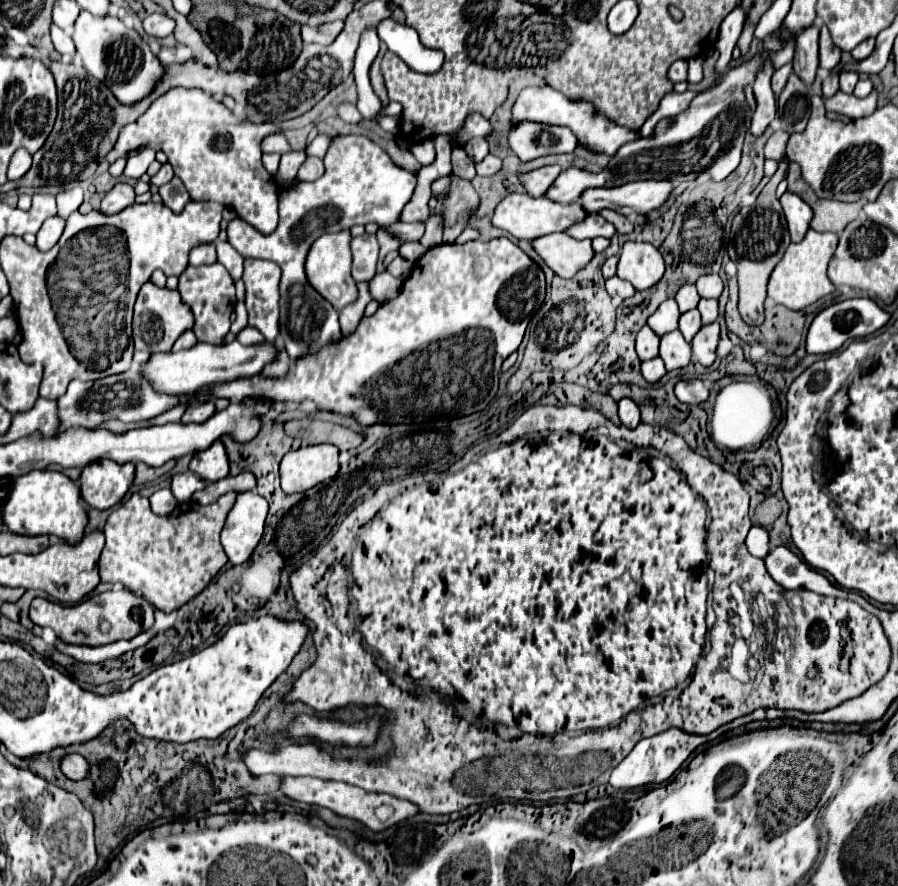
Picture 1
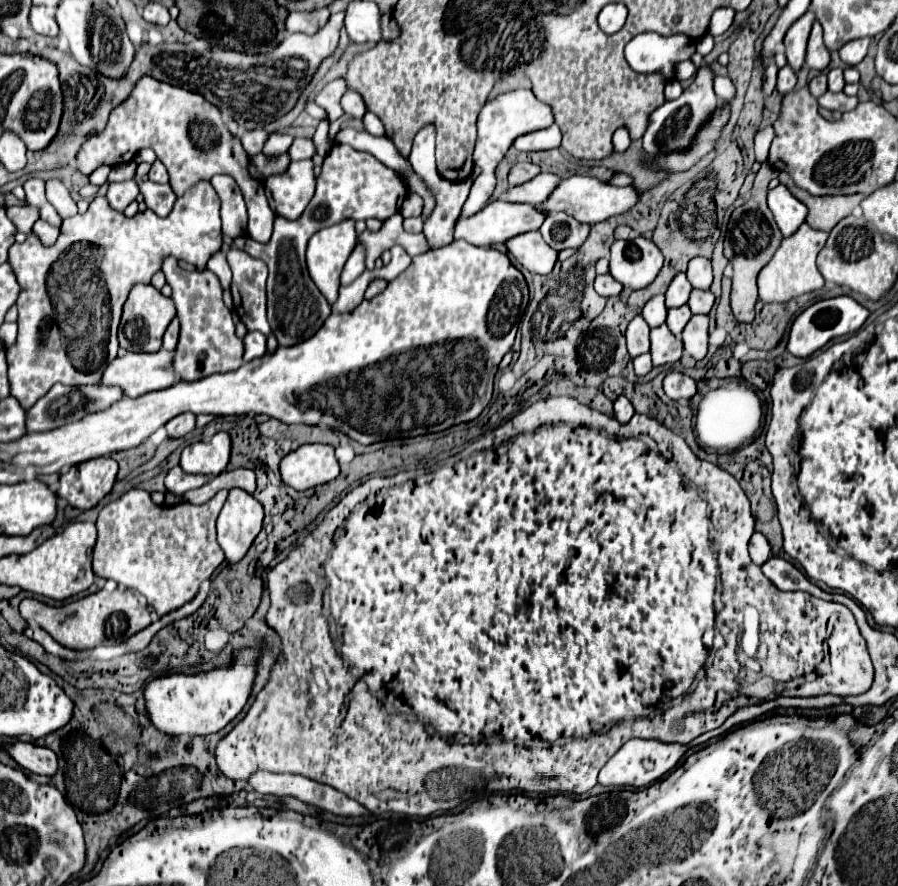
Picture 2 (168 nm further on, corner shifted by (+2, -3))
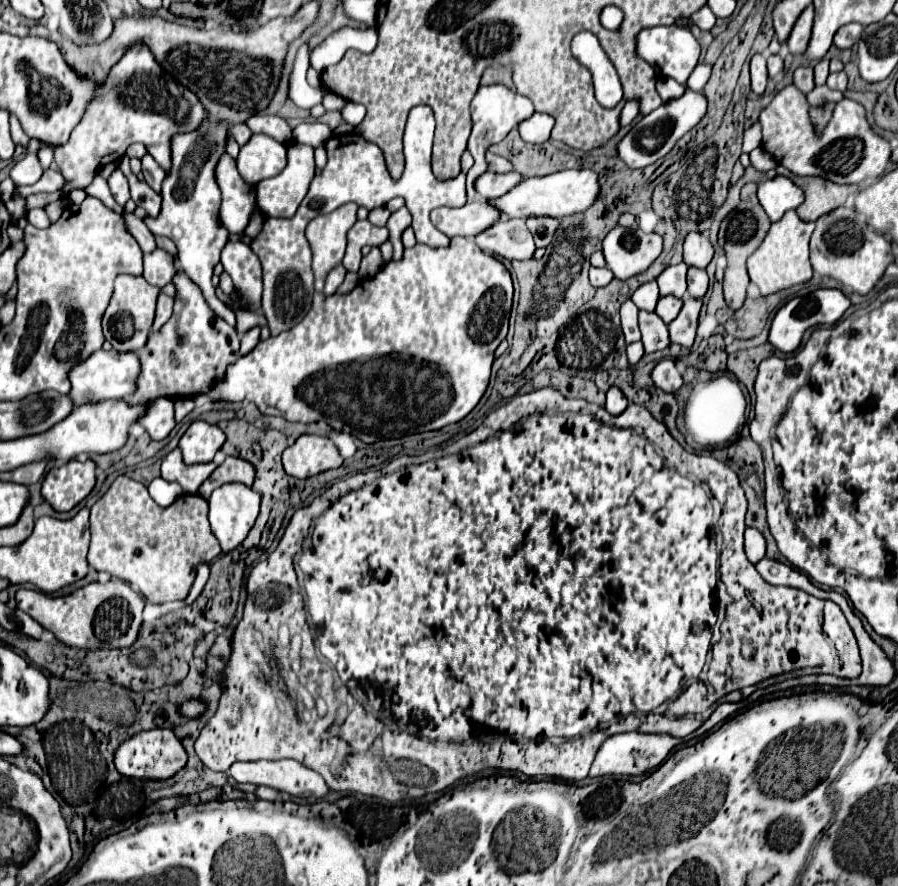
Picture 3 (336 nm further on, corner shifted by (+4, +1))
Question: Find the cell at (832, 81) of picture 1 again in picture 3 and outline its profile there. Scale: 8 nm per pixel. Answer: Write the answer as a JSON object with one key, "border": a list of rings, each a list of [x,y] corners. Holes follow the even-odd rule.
{"border":[[[797,68],[795,74],[793,74],[793,84],[803,92],[811,92],[815,88],[815,82],[813,82],[813,68]]]}

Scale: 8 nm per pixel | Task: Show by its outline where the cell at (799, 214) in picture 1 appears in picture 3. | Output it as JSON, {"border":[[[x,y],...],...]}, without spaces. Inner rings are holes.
{"border":[[[775,176],[759,184],[759,202],[765,208],[771,222],[781,220],[787,210],[799,208],[803,204],[803,190],[797,188],[789,178]]]}

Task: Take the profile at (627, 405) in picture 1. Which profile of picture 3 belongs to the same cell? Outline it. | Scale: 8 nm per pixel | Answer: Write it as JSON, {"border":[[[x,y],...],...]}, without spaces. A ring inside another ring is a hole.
{"border":[[[611,386],[609,392],[607,392],[607,404],[605,404],[605,410],[609,414],[621,414],[625,408],[629,406],[629,400],[623,396],[623,392],[617,388],[617,386]]]}

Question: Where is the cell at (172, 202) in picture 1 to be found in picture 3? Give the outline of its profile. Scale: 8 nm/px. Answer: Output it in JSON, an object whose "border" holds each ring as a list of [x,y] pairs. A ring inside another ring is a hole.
{"border":[[[123,156],[119,162],[119,170],[123,170],[123,174],[129,180],[131,186],[131,198],[135,200],[137,206],[145,208],[149,216],[157,216],[161,210],[161,194],[155,192],[145,180],[137,180],[137,176],[131,172],[129,168],[129,156]]]}

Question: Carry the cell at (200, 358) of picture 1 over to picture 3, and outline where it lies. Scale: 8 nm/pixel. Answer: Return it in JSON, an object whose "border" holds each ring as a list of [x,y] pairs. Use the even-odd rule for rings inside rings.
{"border":[[[97,350],[87,360],[73,366],[69,372],[71,380],[71,400],[75,406],[87,404],[87,402],[101,402],[101,400],[117,400],[117,398],[131,398],[131,392],[135,392],[135,378],[139,378],[139,356],[131,352],[117,352],[117,350]]]}

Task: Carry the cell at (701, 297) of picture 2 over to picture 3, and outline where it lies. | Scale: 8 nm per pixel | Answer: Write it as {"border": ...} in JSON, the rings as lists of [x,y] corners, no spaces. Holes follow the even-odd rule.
{"border":[[[689,268],[689,272],[687,272],[687,284],[689,284],[687,296],[701,300],[707,294],[707,288],[709,288],[707,272],[699,270],[699,268]]]}

